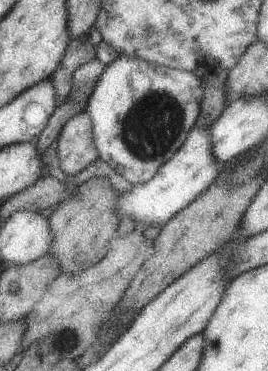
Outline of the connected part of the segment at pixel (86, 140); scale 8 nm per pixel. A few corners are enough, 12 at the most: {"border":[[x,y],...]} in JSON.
{"border":[[86,109],[59,134],[60,168],[70,176],[99,157]]}

